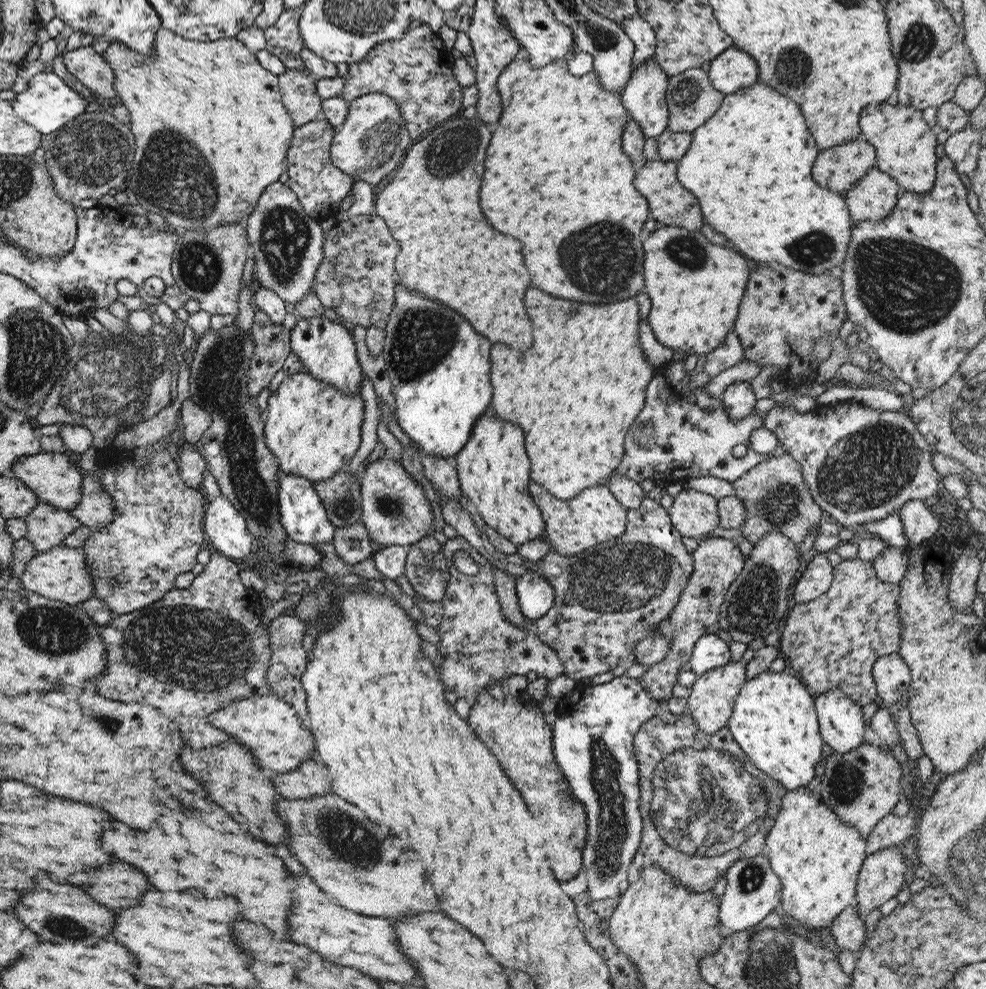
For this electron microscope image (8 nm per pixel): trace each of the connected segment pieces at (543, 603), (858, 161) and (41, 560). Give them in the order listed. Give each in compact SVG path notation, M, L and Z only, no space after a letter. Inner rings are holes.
M525 572L519 576L514 581L514 588L521 614L531 622L541 619L553 604L553 588L535 572Z
M860 135L851 141L817 154L811 178L819 188L844 196L874 166L874 149L866 144L867 140Z
M55 546L46 552L37 553L25 562L25 568L17 578L17 586L25 588L39 596L45 596L49 600L65 602L69 606L79 604L93 596L93 576L87 568L81 548L66 548Z

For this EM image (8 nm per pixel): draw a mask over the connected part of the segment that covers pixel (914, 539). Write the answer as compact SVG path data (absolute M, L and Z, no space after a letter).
M909 500L896 515L904 527L905 548L913 549L913 546L932 539L940 526L919 500Z

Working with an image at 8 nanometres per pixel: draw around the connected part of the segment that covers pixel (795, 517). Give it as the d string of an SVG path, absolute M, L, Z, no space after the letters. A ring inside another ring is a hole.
M783 453L753 466L731 484L733 495L744 509L743 523L738 527L741 538L749 544L763 539L765 533L779 532L789 539L791 546L798 546L810 534L811 528L820 524L822 510L811 499L801 476L801 468L791 456Z

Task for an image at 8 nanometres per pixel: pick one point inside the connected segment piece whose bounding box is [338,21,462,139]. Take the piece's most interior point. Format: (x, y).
(416, 70)

